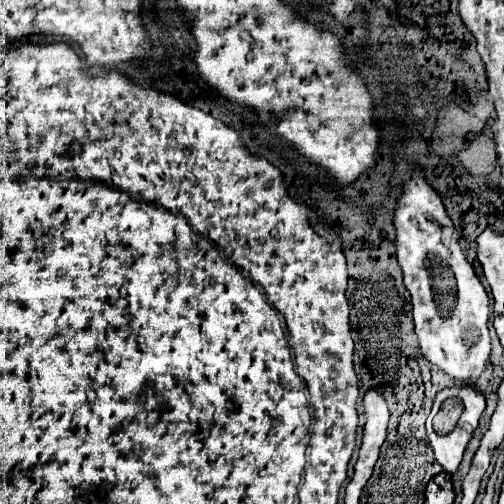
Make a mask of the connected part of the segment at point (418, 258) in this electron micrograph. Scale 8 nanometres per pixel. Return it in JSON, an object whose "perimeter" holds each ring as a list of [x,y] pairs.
{"perimeter":[[[414,172],[412,180],[404,184],[404,194],[398,200],[396,216],[396,256],[404,272],[404,286],[412,296],[414,306],[414,324],[416,336],[420,342],[422,356],[444,370],[458,382],[474,382],[488,364],[490,358],[490,334],[488,334],[488,294],[480,284],[480,278],[474,272],[474,266],[464,256],[464,250],[458,244],[458,232],[454,230],[452,220],[448,218],[440,196],[424,180],[424,174]]]}

